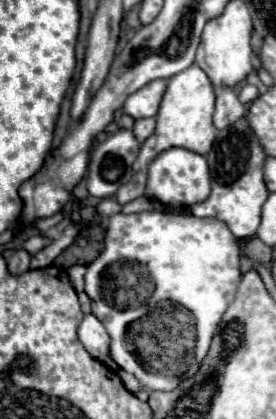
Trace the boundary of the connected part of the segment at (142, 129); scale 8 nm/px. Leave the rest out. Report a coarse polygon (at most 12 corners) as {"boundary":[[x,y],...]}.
{"boundary":[[138,119],[136,139],[142,143],[154,133],[156,119]]}

